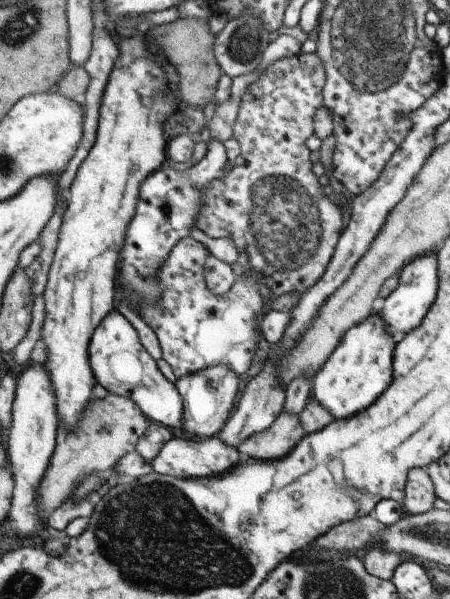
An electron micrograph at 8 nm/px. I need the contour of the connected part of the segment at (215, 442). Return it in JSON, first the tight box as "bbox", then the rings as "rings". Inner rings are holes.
{"bbox":[152,435,241,478],"rings":[[[219,435],[202,440],[173,438],[165,444],[160,454],[152,461],[155,472],[178,478],[219,475],[233,469],[239,463],[241,463],[240,451],[223,442]]]}

